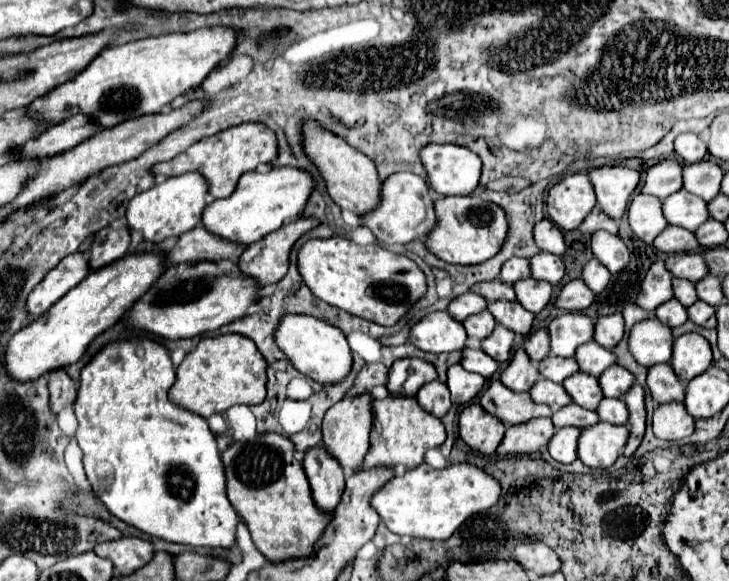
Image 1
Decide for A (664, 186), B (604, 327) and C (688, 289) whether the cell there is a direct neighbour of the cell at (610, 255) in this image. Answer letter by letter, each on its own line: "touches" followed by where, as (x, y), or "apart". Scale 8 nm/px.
A: apart
B: apart
C: apart

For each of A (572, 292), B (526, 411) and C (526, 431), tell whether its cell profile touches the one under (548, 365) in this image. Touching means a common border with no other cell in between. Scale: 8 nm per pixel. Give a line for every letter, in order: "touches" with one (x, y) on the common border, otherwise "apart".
A: apart
B: apart
C: apart

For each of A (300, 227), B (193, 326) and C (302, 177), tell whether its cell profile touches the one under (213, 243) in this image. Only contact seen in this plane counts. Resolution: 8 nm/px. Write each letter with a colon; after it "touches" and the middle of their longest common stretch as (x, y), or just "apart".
A: touches (241, 254)
B: touches (203, 260)
C: touches (220, 236)

